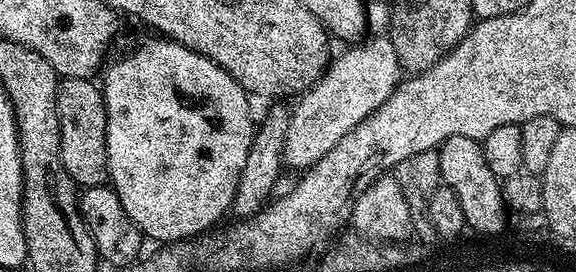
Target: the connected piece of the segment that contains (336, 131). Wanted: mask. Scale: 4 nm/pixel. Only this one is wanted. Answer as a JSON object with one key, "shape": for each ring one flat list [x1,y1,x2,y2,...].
{"shape":[[388,36,368,41,346,48,349,50,326,68,321,80,300,94,298,101,301,102,292,106,283,158,288,168,290,165,293,169,304,171,323,159,323,155,327,155,327,151,331,151,331,147,343,139,343,135,363,123,363,119,373,114,397,90,403,77,397,48]]}

